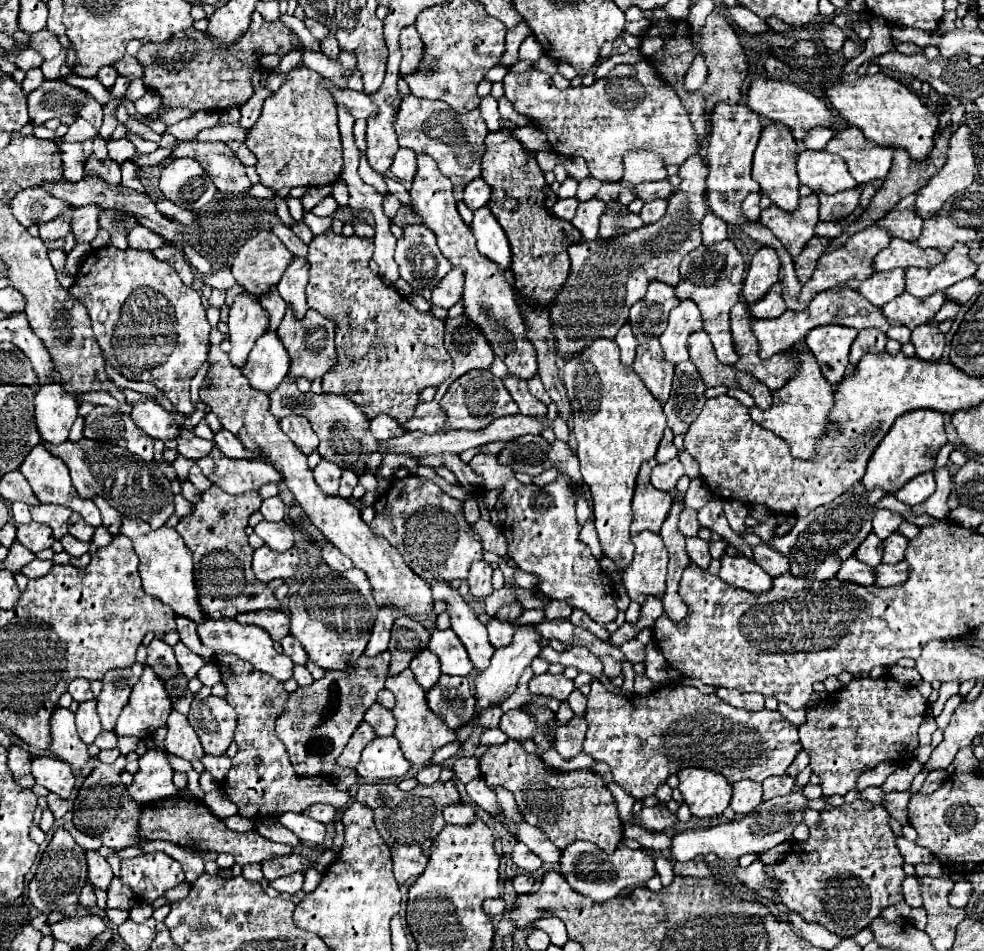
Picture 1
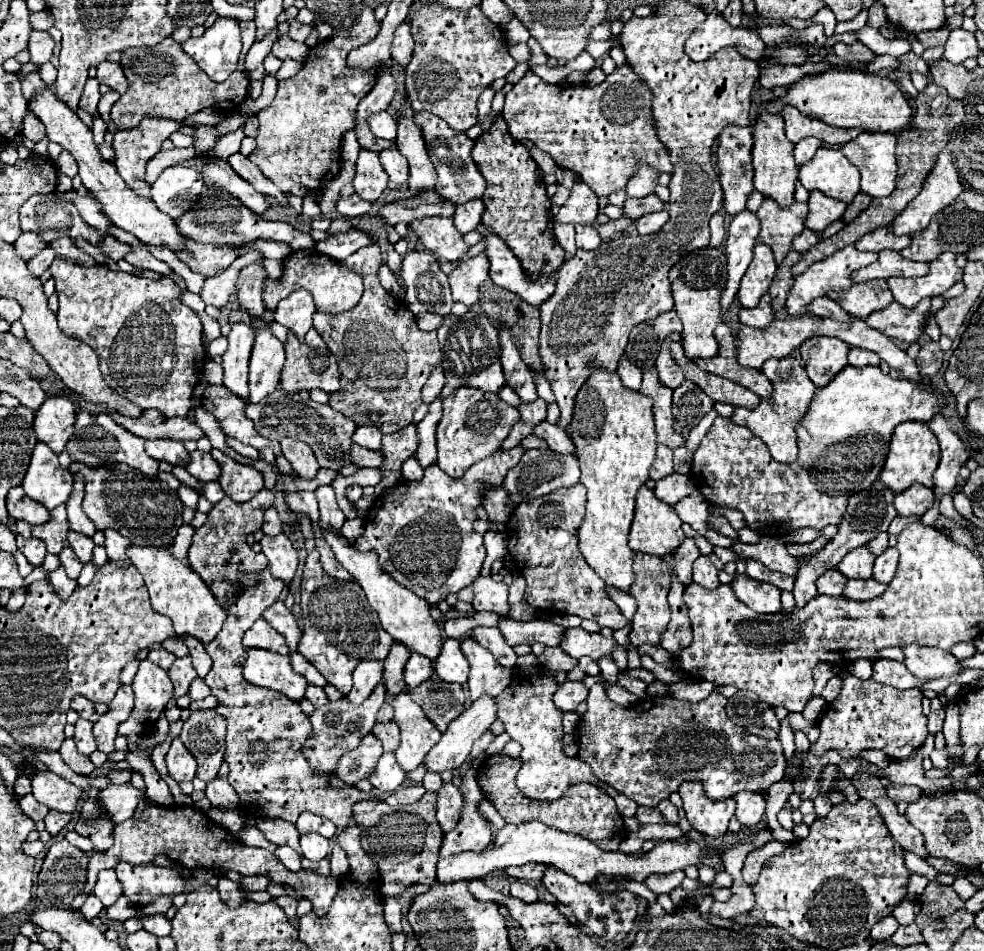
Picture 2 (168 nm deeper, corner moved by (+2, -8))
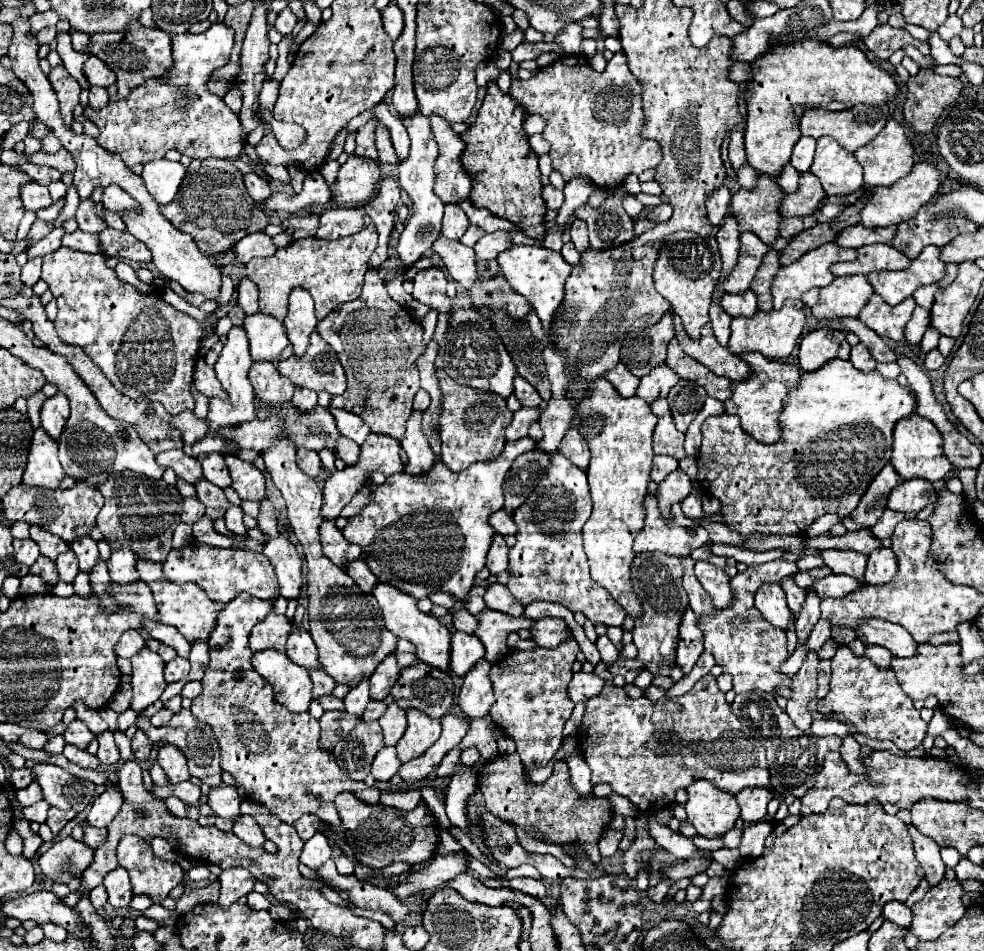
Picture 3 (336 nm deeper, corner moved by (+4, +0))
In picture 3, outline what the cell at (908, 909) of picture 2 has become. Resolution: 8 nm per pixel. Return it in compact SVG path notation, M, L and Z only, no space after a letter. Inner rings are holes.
M887 902L881 916L901 928L909 928L911 924L911 908L907 908L903 902Z

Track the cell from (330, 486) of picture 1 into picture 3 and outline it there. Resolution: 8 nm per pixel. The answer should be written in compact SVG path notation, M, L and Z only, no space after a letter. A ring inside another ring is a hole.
M325 520L319 528L319 534L321 534L321 544L323 544L323 552L325 556L337 564L343 572L347 572L347 566L349 562L353 560L363 560L363 552L359 546L353 546L349 544L345 538L343 538L343 532L335 526L333 520Z

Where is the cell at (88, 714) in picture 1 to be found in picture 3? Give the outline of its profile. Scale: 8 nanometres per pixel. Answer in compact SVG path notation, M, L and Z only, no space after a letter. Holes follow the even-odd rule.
M75 720L75 722L71 722L69 726L67 726L67 730L65 730L65 742L67 744L73 744L73 746L77 746L77 748L87 748L89 746L89 742L95 738L95 734L87 728L87 724L83 724L81 720Z

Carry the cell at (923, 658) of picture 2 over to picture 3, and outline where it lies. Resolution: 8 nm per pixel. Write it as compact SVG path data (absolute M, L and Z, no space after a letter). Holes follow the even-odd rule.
M861 620L859 628L855 628L857 638L863 644L877 644L887 648L893 656L909 658L915 654L917 644L907 630L897 624L883 622L883 620Z

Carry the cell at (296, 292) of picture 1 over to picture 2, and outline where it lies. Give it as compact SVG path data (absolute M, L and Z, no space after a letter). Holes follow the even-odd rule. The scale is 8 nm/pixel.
M297 290L289 298L281 300L275 312L275 322L287 326L289 330L295 332L299 340L305 338L307 330L313 326L311 316L315 312L313 298L307 290Z

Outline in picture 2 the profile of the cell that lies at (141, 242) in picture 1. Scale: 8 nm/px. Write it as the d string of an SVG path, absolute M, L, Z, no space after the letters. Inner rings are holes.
M105 236L101 240L101 248L103 248L103 254L107 254L109 258L113 260L121 260L125 256L125 252L131 252L133 246L131 244L125 244L125 242L119 242L117 238L113 236Z

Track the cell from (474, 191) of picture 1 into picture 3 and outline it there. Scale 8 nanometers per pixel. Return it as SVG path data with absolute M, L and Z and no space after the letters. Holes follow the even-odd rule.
M447 204L445 216L443 216L441 236L449 238L449 240L459 240L463 236L463 232L467 230L467 226L469 226L469 220L467 220L465 212L455 204Z

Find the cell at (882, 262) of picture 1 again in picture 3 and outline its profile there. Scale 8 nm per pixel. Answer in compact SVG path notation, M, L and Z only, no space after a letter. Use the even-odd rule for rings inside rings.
M869 244L859 248L859 256L853 262L839 262L831 266L833 276L869 274L875 270L905 270L911 260L895 250L891 244Z

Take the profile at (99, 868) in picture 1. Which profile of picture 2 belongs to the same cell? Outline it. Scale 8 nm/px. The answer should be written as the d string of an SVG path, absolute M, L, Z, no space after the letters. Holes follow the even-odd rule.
M101 870L99 872L99 878L95 882L95 888L93 888L95 896L103 902L103 906L111 906L117 902L117 898L123 894L121 890L121 884L115 876L115 870Z

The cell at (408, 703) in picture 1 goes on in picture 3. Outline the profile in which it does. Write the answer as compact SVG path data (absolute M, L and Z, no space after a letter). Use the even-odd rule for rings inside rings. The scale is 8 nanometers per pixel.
M407 710L407 720L409 720L407 732L395 746L401 762L409 762L417 756L423 756L441 734L439 720L431 720L427 714L419 710Z

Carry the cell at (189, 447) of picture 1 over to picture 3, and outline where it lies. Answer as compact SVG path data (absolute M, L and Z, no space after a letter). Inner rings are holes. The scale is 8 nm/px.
M203 454L203 456L199 456L199 462L203 466L205 478L211 484L215 484L219 488L229 488L231 486L231 476L227 472L223 456L219 456L219 454Z

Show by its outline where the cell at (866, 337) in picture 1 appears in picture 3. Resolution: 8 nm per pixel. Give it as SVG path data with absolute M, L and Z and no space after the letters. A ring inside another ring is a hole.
M857 344L853 350L851 350L851 364L857 368L857 370L861 370L861 372L873 372L875 370L875 360L871 358L871 354L869 354L869 350L863 346L863 344Z

